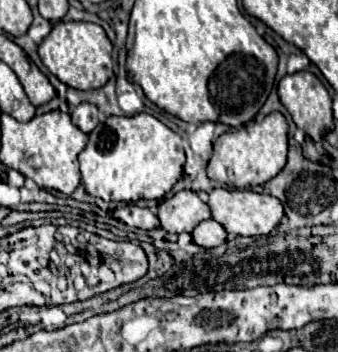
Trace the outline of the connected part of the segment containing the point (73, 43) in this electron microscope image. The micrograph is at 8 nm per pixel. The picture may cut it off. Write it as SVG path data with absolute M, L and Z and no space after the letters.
M58 22L38 46L38 54L60 82L76 90L102 88L112 76L112 42L104 28L92 22Z

